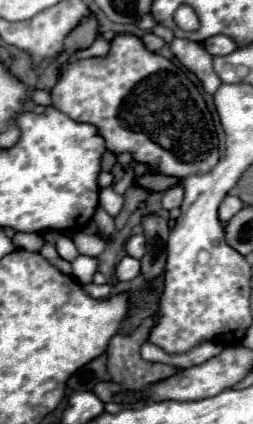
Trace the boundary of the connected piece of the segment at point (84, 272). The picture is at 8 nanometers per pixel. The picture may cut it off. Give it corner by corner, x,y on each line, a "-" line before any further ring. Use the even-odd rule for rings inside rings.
80,255
80,263
78,263
78,259
76,259
72,265
74,265
74,269
80,267
80,283
92,283
92,275
94,275
96,269
98,269
98,257

